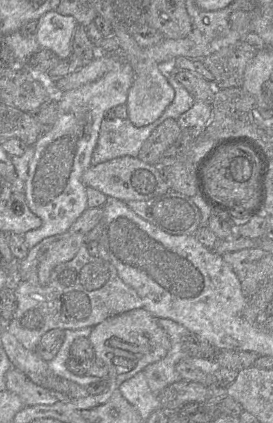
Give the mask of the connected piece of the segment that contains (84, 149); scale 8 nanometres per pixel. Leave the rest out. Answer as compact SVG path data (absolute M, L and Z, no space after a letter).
M125 61L104 74L101 78L79 88L66 92L54 92L58 101L58 118L54 126L42 133L34 144L34 155L28 164L28 176L25 181L25 199L30 210L37 215L42 224L39 228L27 231L23 238L30 249L43 239L62 234L89 208L86 186L82 182L83 173L92 165L92 155L97 145L100 126L106 113L113 107L126 104L128 91L134 80L134 71Z

